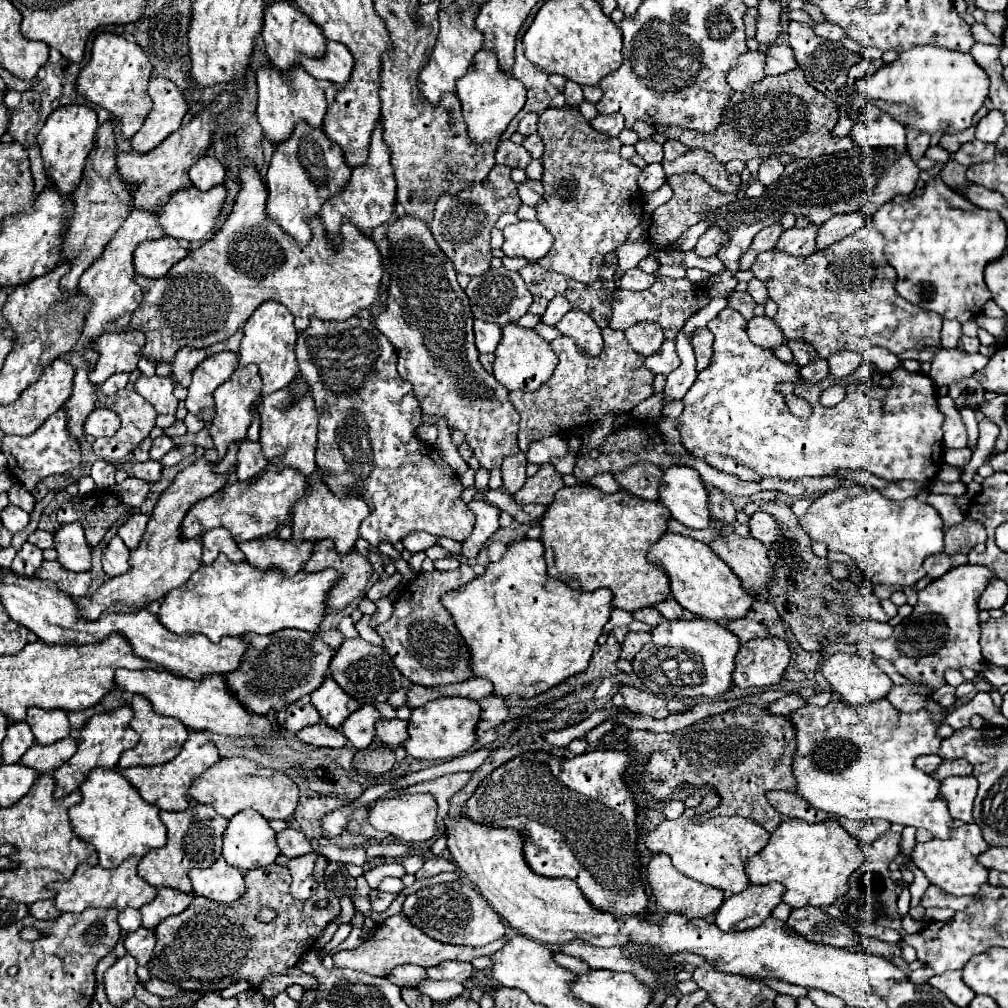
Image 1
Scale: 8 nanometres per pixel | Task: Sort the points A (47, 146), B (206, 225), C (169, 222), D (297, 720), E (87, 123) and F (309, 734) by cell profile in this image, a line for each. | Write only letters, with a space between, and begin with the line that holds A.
A E
B C
D
F

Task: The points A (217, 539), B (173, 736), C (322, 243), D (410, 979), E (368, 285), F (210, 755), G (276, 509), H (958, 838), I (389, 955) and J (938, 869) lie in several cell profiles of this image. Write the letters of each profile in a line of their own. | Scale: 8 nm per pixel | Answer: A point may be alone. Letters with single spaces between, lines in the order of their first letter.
A
B
C E
D
F
G
H J
I

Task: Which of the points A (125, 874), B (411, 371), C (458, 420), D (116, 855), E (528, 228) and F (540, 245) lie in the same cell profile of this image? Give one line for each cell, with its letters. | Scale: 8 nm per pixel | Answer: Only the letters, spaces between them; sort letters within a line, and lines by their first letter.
A
B C
D
E F

